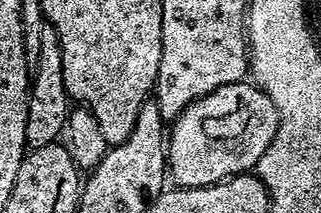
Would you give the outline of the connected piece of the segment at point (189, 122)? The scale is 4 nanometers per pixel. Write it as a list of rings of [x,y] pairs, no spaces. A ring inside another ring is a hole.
[[[242,84],[216,87],[216,91],[196,99],[173,118],[170,142],[164,145],[164,165],[166,161],[174,180],[171,182],[177,188],[208,187],[229,177],[249,174],[260,155],[269,149],[272,129],[258,110],[259,94],[249,84]]]

